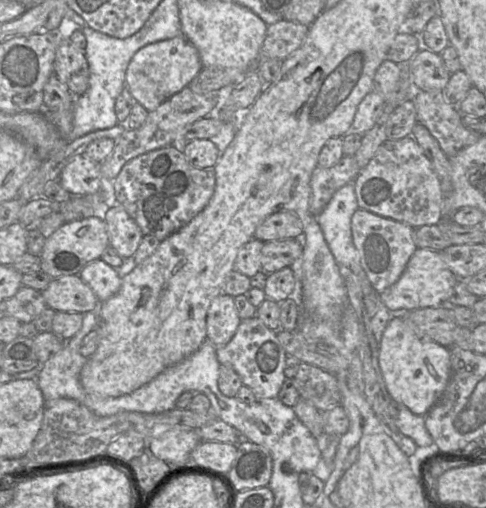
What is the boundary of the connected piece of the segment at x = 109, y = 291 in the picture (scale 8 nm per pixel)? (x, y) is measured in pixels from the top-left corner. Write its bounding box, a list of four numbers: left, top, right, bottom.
[78,258,122,303]

